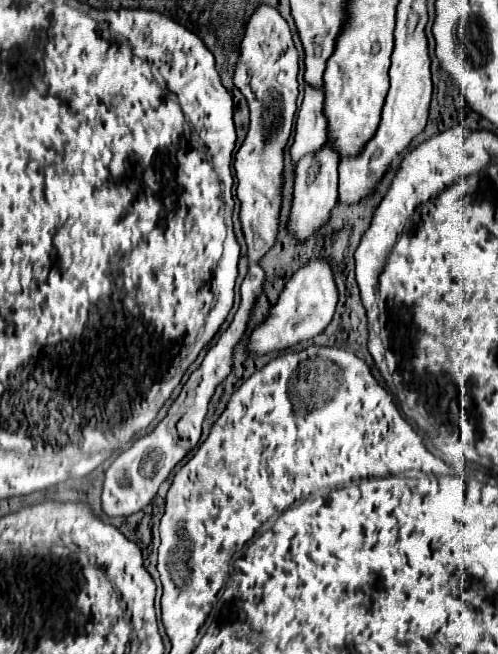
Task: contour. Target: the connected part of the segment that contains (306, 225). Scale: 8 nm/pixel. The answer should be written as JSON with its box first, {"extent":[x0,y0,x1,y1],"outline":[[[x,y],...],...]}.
{"extent":[289,143,339,239],"outline":[[[325,143],[319,151],[307,153],[297,163],[297,179],[295,179],[295,199],[291,209],[289,227],[297,235],[297,239],[305,239],[315,233],[331,215],[333,205],[337,203],[337,167],[339,167],[339,153],[335,147]]]}

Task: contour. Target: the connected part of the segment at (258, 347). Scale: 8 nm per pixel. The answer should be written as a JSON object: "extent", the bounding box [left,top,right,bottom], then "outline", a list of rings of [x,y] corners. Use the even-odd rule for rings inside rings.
{"extent":[249,257,337,355],"outline":[[[313,257],[285,285],[279,301],[273,305],[269,319],[251,333],[249,349],[257,355],[275,349],[287,349],[299,341],[319,335],[331,321],[337,305],[337,285],[333,269],[325,257]]]}

